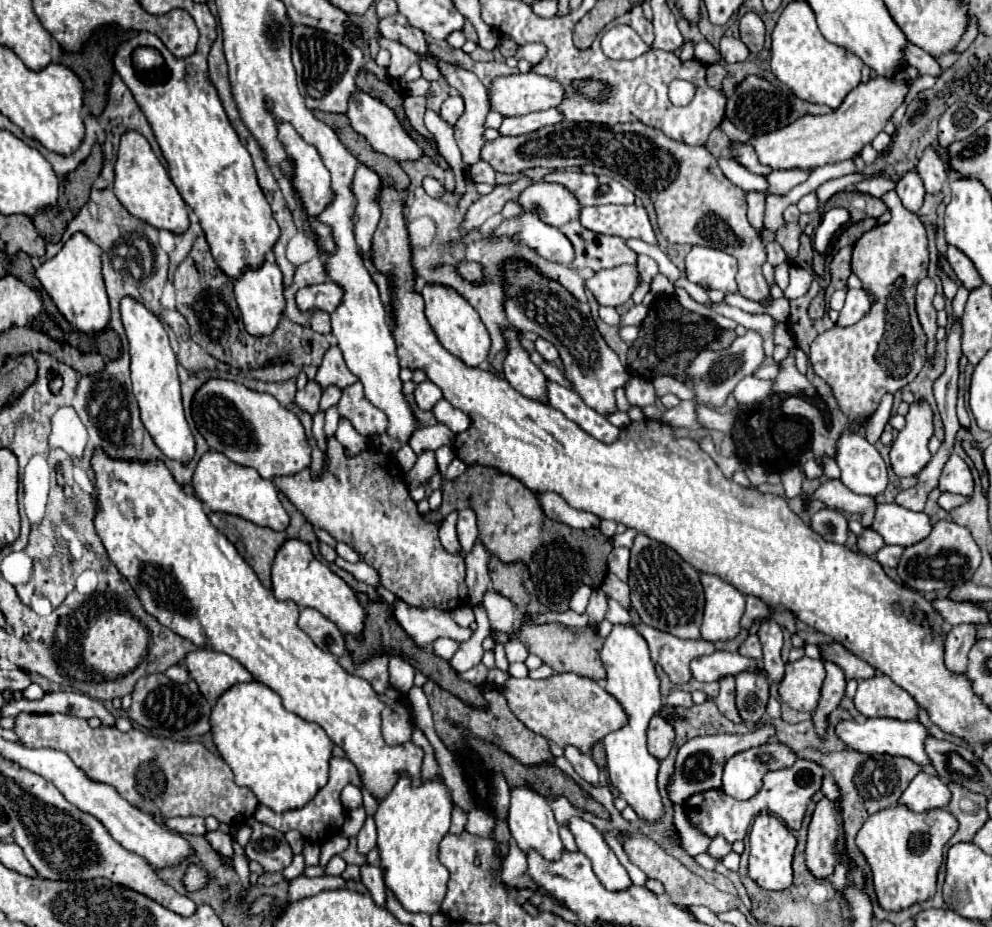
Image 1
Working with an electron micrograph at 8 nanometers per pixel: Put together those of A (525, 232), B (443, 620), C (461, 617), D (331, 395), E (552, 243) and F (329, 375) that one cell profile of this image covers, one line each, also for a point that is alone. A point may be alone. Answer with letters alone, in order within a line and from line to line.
A E
B
C
D
F

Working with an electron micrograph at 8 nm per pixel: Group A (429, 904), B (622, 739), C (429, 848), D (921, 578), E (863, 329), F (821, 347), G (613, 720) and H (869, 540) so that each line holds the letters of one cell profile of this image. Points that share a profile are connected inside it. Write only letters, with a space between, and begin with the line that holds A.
A C
B
D
E F
G
H

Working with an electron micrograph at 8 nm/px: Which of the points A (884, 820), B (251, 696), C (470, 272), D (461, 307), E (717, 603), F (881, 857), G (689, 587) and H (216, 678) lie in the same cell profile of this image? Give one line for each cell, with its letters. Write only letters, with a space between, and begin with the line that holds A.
A F
B
C
D
E
G
H

